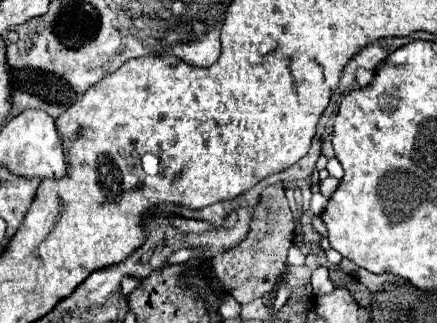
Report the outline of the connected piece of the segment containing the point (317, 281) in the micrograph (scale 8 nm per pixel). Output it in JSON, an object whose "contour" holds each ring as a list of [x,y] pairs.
{"contour":[[[323,266],[313,272],[311,286],[313,286],[313,292],[315,294],[325,294],[325,292],[331,292],[335,288],[333,282],[329,280],[329,276],[327,276],[327,268],[323,268]]]}

